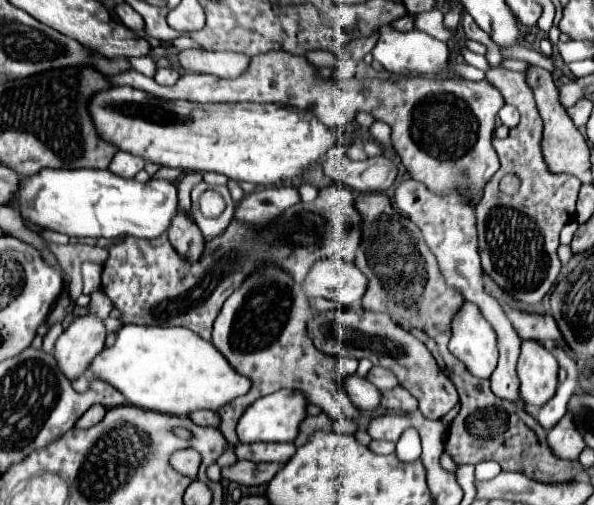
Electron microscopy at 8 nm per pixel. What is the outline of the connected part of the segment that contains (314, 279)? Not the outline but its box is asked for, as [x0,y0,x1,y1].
[302,257,368,307]

